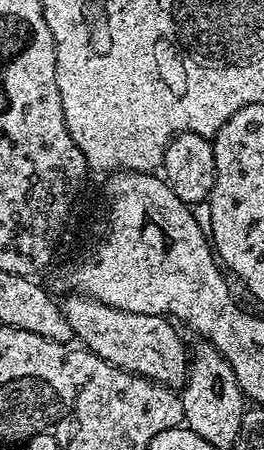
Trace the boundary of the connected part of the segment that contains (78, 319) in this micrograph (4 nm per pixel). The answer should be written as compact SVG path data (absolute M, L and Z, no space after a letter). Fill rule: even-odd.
M67 294L60 306L68 325L72 325L74 339L94 355L99 355L114 367L143 375L165 387L181 389L188 374L188 347L178 336L179 328L169 318L161 315L128 313L115 307L105 307L100 301L87 295Z

